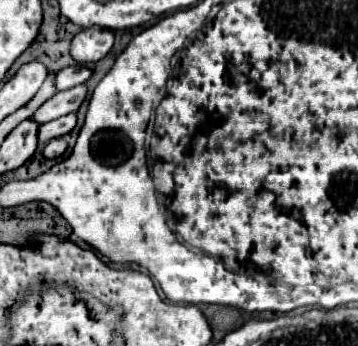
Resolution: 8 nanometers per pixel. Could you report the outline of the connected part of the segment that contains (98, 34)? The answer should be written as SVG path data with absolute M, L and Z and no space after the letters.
M88 27L82 29L74 39L70 53L80 63L90 63L102 59L114 45L114 31L102 27Z

